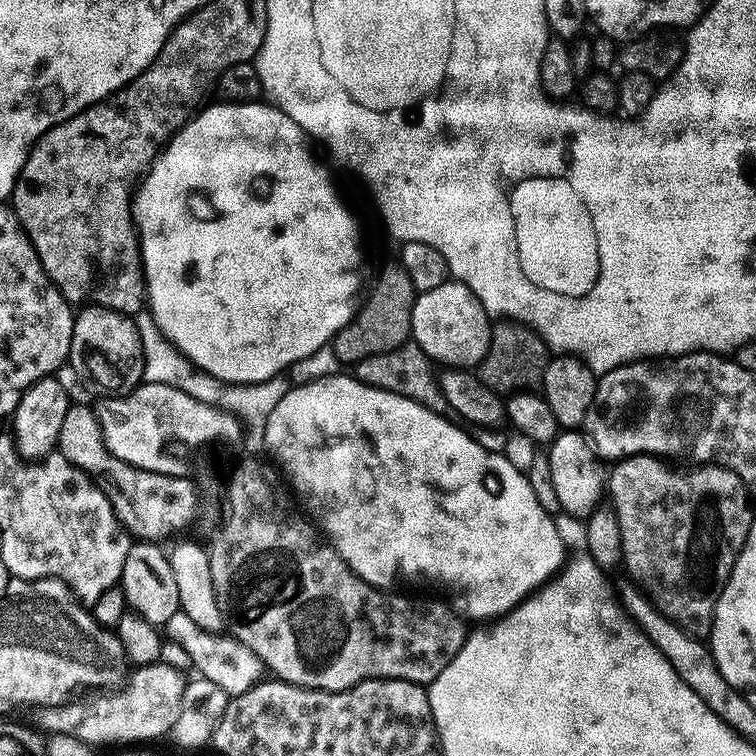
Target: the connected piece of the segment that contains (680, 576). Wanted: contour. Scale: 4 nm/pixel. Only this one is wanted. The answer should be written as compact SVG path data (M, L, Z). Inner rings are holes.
M626 456L623 460L617 460L611 465L610 471L606 476L606 492L610 497L610 506L618 514L618 526L622 530L622 561L623 571L628 571L631 583L635 584L655 608L659 610L670 622L674 622L682 630L686 630L691 636L704 638L712 631L712 619L718 598L734 570L734 562L738 554L744 549L746 538L750 534L750 526L754 522L752 516L752 500L748 485L734 474L734 470L723 468L720 464L701 464L699 466L689 467L689 472L679 472L679 467L673 466L667 459L659 456Z

